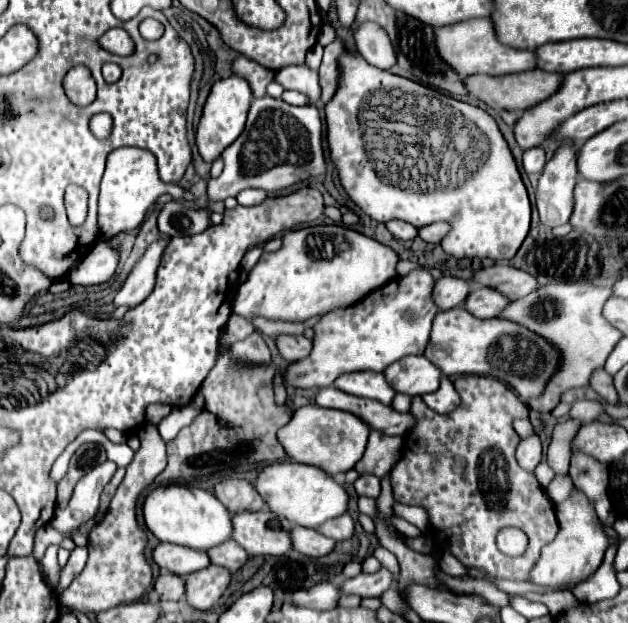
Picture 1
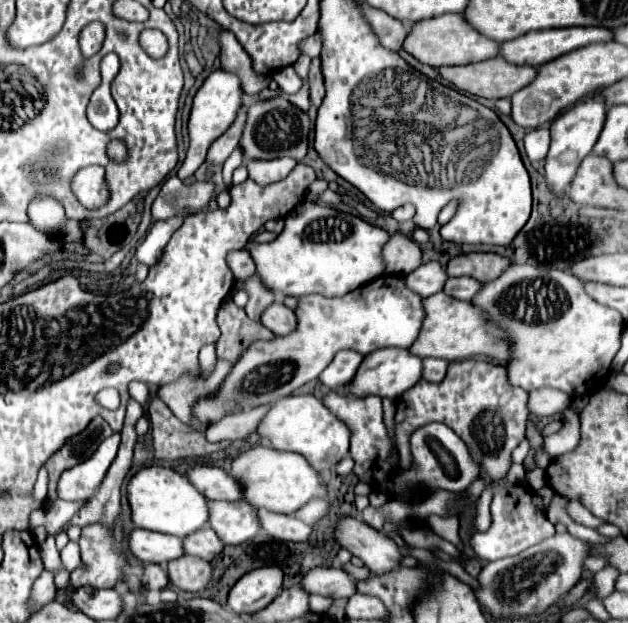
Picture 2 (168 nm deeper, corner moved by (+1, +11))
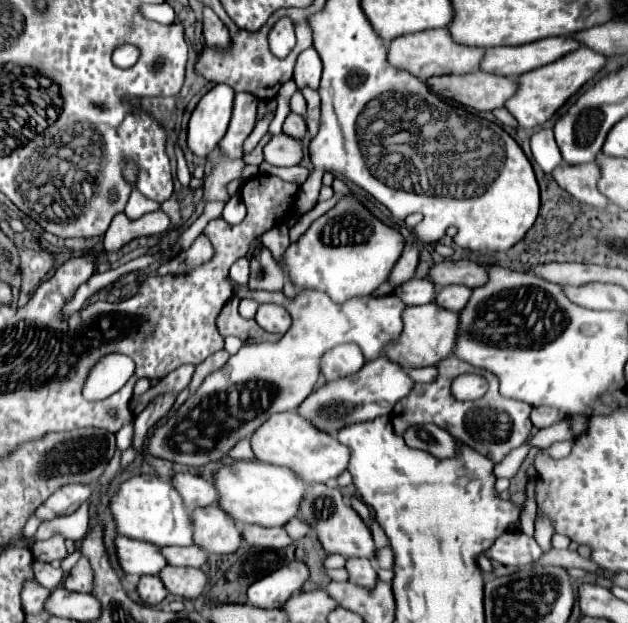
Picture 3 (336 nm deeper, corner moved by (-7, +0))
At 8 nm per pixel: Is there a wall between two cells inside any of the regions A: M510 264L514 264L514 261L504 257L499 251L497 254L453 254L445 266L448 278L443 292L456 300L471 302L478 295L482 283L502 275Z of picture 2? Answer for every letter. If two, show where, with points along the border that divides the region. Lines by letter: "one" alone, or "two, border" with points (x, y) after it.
A: two, border (448, 277), (469, 276), (481, 283)

